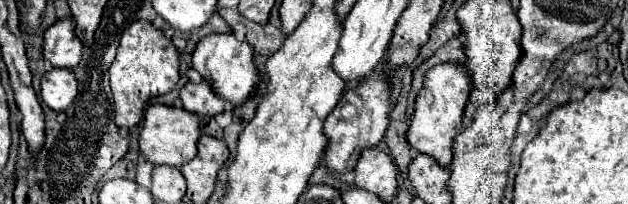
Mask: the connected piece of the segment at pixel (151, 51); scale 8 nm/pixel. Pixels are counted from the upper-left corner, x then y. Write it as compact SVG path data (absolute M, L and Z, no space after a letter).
M135 20L121 36L117 58L111 68L111 90L115 98L115 124L137 126L145 114L145 106L151 98L167 94L179 82L179 52L165 34L147 20Z

